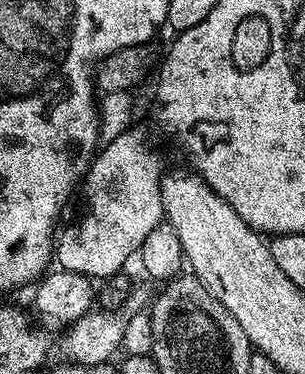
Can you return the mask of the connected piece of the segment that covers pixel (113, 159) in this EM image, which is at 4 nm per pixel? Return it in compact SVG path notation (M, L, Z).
M125 132L98 150L87 171L86 185L87 214L79 221L75 242L58 246L57 265L68 273L108 279L122 270L127 255L142 247L149 231L164 224L159 157L143 142L141 134Z

